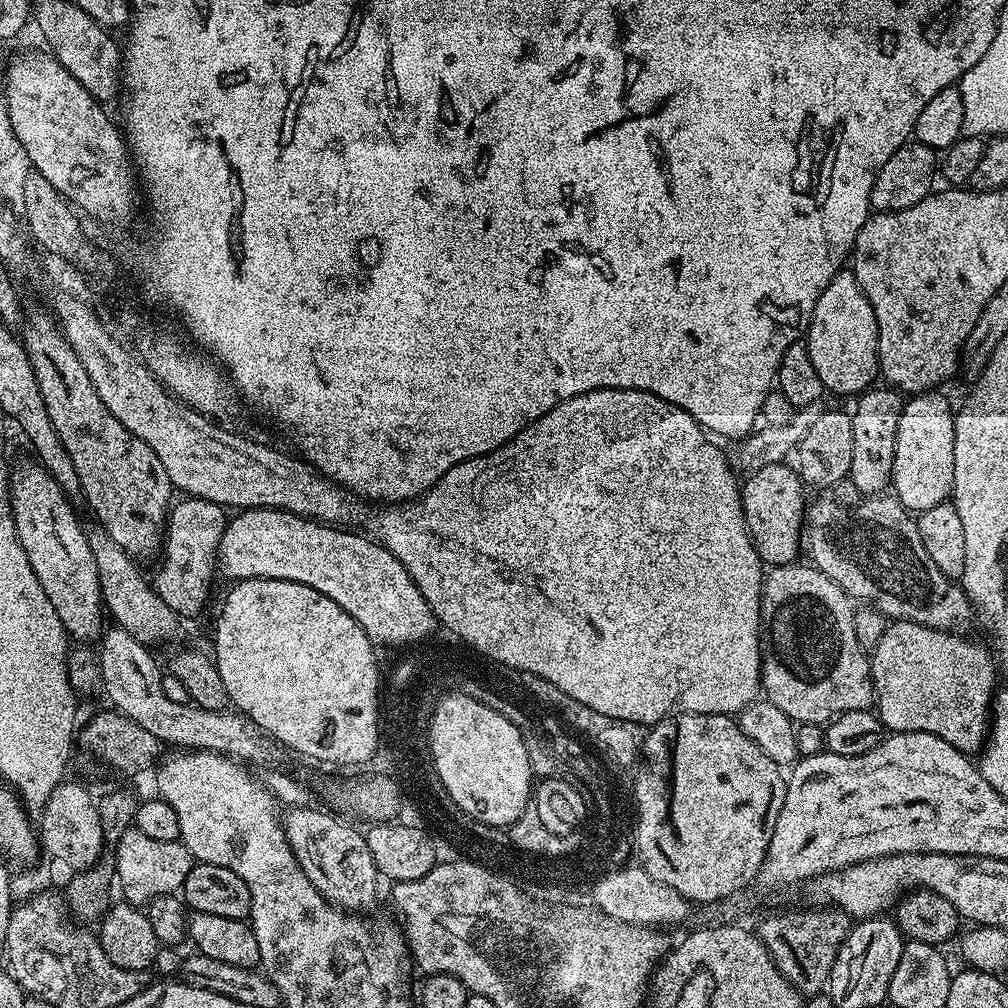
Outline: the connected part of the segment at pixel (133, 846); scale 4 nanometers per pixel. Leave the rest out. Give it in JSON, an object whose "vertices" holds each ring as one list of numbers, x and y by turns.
{"vertices":[[133,826,121,834,115,842,114,876,118,888,124,891,123,899,127,903,146,906,159,896,171,896,179,893,186,882,186,874,190,874,194,863,190,850,181,844,179,839,168,842,154,841]]}

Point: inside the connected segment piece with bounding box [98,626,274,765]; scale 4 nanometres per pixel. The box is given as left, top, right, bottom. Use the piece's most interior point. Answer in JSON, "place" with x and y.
{"place":[129,673]}

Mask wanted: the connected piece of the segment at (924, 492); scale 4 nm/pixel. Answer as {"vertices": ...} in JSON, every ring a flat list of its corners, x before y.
{"vertices":[[929,390,916,395,905,403,898,418,898,438,894,446,894,470,892,471,891,491,902,507,909,513,919,514,934,506,945,503,951,497,954,482,954,404,943,396,943,391]]}

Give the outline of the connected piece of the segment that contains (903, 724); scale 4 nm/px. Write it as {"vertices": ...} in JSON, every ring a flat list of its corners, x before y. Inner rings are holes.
{"vertices":[[908,620,889,623,882,642,871,649,872,687,874,708,889,733,925,732,950,742,959,752,976,754,988,742,992,722,992,702,997,691,997,665,994,656,976,640,967,640,967,635,943,632,930,626,914,624]]}

